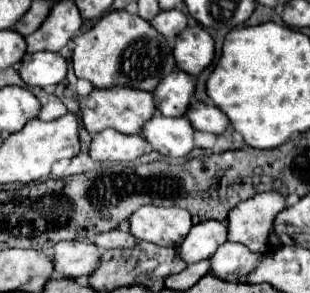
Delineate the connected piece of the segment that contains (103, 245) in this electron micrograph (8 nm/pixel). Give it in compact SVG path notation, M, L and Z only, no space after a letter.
M106 231L106 233L98 233L94 237L94 245L98 245L100 251L104 249L112 249L112 247L132 247L136 243L136 239L132 237L130 231Z

